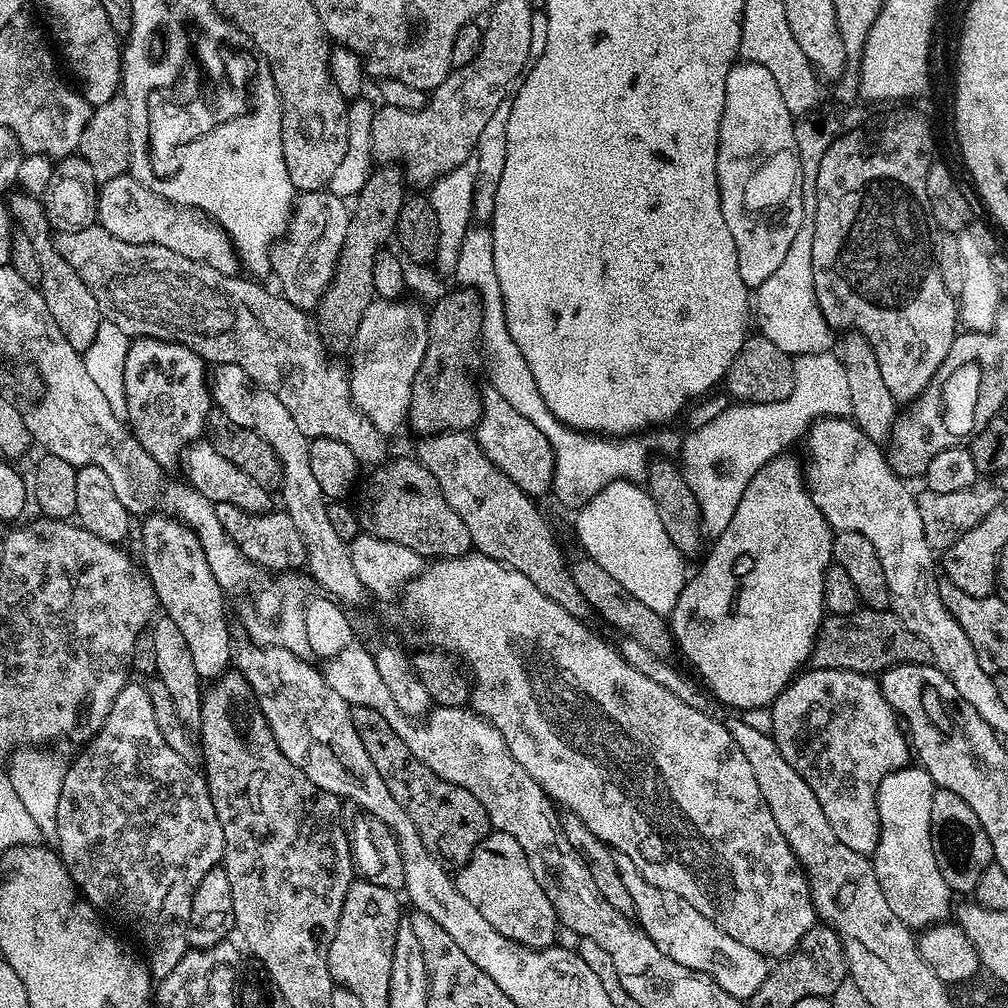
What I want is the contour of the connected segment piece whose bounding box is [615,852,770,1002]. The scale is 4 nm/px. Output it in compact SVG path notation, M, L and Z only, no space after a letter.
M616 852L618 874L622 874L622 882L630 898L634 898L634 916L639 927L662 950L664 956L674 958L682 966L695 972L706 974L726 990L726 994L734 994L734 998L742 1001L751 1000L753 994L766 982L770 971L769 961L758 950L750 950L750 946L742 946L738 938L730 938L726 930L722 930L710 918L698 914L690 902L680 896L671 896L658 886L646 882L638 870L638 866L629 856Z

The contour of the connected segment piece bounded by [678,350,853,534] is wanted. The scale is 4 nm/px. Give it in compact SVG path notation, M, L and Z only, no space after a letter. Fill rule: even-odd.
M829 350L826 352L818 352L816 354L802 354L793 359L794 366L794 390L790 390L789 396L782 398L782 402L770 402L769 404L745 404L743 402L733 403L733 408L724 408L717 416L712 416L705 422L701 428L693 430L689 436L685 435L682 440L682 447L678 453L678 463L682 469L682 475L687 488L687 491L694 494L694 498L700 507L700 519L703 527L709 533L719 534L726 530L726 526L730 526L730 518L734 518L734 510L738 510L738 502L742 502L742 494L746 490L746 486L750 482L750 478L754 478L754 474L758 474L758 470L762 470L762 466L766 466L776 456L781 455L785 451L787 444L792 444L796 439L803 437L805 433L811 429L812 425L821 418L848 418L853 415L853 405L850 390L850 380L847 377L847 370L844 368L843 359L839 355L835 356L835 351Z

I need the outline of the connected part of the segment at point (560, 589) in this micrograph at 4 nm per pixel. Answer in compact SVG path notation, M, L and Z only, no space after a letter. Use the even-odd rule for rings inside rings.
M471 431L439 432L437 436L425 436L419 442L415 459L434 474L446 502L450 502L458 518L466 522L473 549L481 556L501 560L507 568L518 570L518 574L526 574L546 598L558 602L558 606L571 616L587 617L588 602L574 584L569 559L564 558L559 542L552 537L552 528L536 505L539 503L493 464L481 450L475 435Z

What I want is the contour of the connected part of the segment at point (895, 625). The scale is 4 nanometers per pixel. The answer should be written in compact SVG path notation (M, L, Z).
M861 607L850 615L825 615L820 621L820 632L816 637L816 645L812 647L810 664L812 668L844 668L848 672L879 674L885 668L893 668L895 664L932 664L930 646L918 634L914 634L889 610L882 616L876 616L878 610Z

